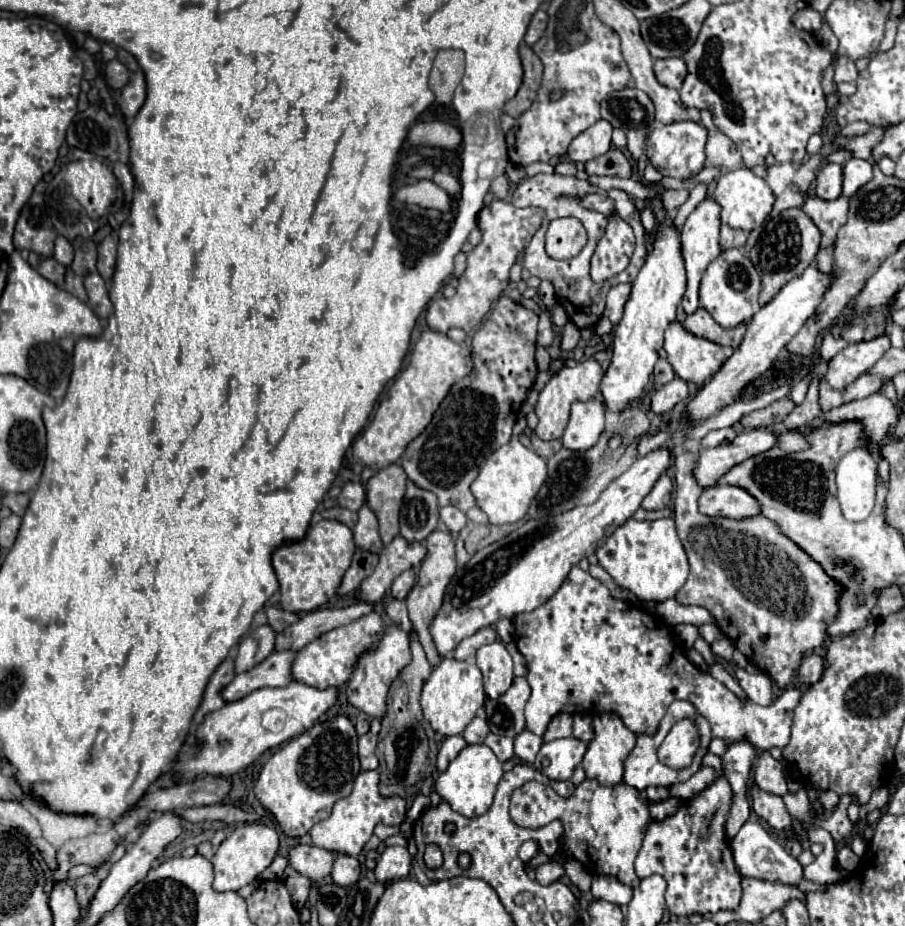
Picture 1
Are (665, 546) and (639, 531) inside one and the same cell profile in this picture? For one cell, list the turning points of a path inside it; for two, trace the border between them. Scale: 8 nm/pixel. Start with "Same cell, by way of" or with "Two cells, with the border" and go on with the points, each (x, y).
Same cell, by way of (643, 536)

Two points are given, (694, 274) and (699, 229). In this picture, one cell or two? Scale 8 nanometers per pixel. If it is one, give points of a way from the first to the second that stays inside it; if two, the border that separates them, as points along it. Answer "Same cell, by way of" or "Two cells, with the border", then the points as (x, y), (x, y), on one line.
Same cell, by way of (689, 259)

